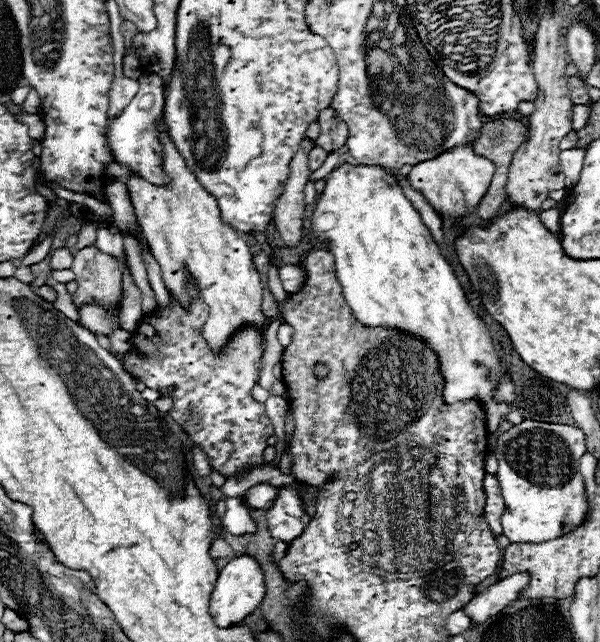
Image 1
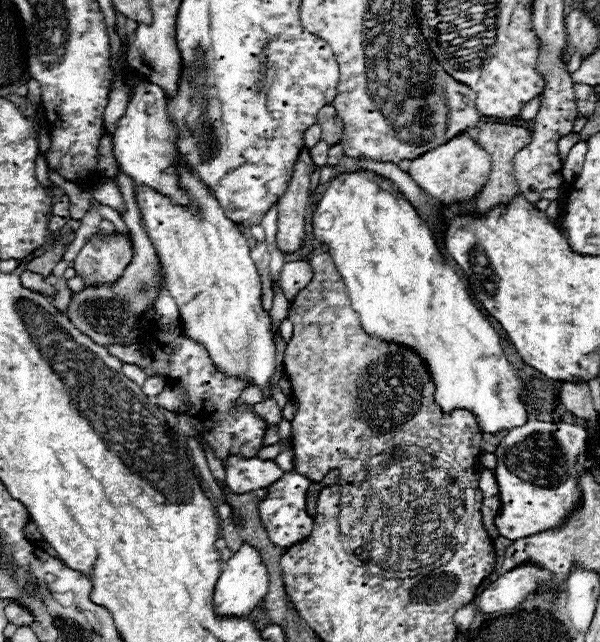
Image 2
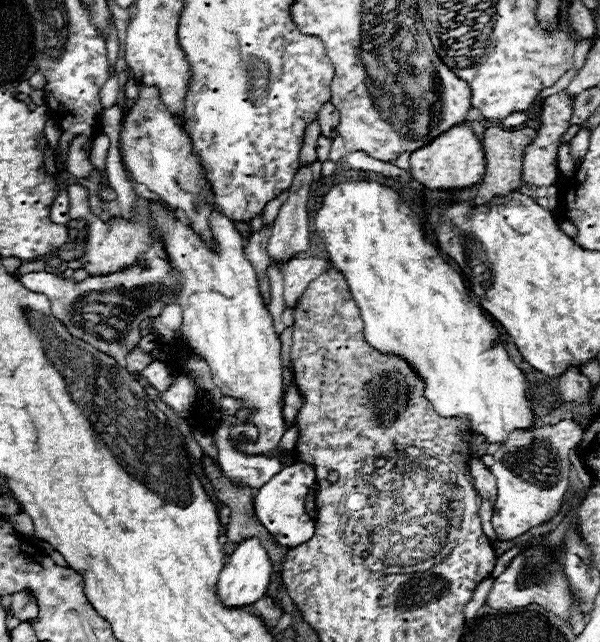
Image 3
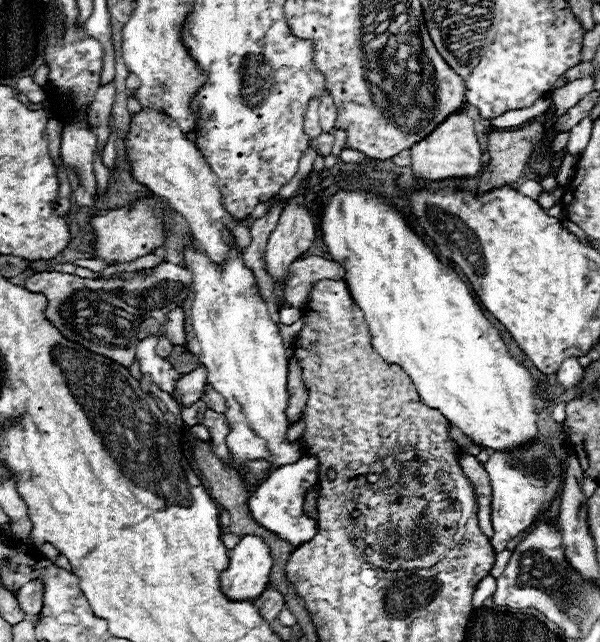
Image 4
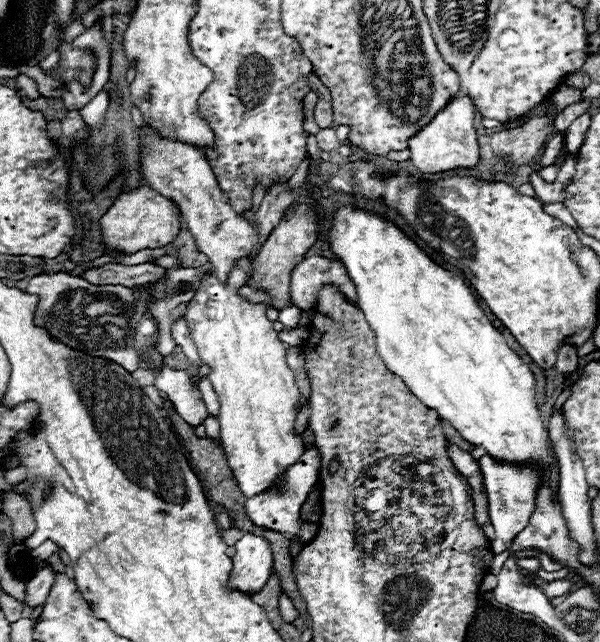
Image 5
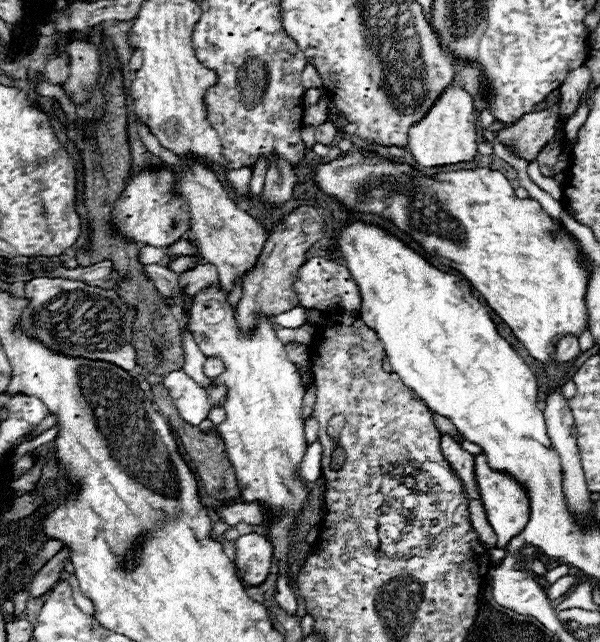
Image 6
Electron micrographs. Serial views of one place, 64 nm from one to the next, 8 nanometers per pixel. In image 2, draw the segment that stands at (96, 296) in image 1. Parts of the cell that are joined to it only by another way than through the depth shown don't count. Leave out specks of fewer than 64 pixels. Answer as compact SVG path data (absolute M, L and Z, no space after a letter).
M116 234L114 238L92 238L76 256L74 270L84 280L84 286L112 284L132 262L132 244Z

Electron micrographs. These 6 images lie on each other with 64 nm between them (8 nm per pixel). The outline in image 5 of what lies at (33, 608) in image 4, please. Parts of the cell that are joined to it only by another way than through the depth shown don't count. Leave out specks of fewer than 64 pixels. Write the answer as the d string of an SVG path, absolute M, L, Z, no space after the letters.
M46 566L44 570L40 570L34 578L30 578L26 582L26 598L24 598L24 602L30 608L44 606L52 584L54 584L54 570L52 570L52 566Z

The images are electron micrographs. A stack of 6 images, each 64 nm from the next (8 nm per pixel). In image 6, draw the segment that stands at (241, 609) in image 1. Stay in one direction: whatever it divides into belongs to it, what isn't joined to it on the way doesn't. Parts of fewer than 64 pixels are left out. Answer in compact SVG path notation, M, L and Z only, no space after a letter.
M250 532L236 540L236 570L244 586L260 586L272 568L274 548L268 538Z

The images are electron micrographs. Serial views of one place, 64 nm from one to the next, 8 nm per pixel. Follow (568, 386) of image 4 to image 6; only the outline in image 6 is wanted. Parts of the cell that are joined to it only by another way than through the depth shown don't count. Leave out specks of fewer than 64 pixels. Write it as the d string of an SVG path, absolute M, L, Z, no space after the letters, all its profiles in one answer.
M564 336L558 340L556 352L554 352L554 360L558 364L574 362L578 356L580 356L580 348L578 348L578 340L574 336Z

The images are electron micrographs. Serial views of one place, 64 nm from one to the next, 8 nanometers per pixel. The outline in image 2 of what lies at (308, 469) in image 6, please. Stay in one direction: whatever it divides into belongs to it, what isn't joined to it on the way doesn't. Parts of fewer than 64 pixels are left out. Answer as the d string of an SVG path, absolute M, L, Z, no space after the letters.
M286 472L278 482L268 486L268 496L264 502L260 502L260 520L266 526L266 532L270 540L278 546L290 548L292 544L304 540L312 532L312 518L306 512L306 490L312 482L300 474Z

